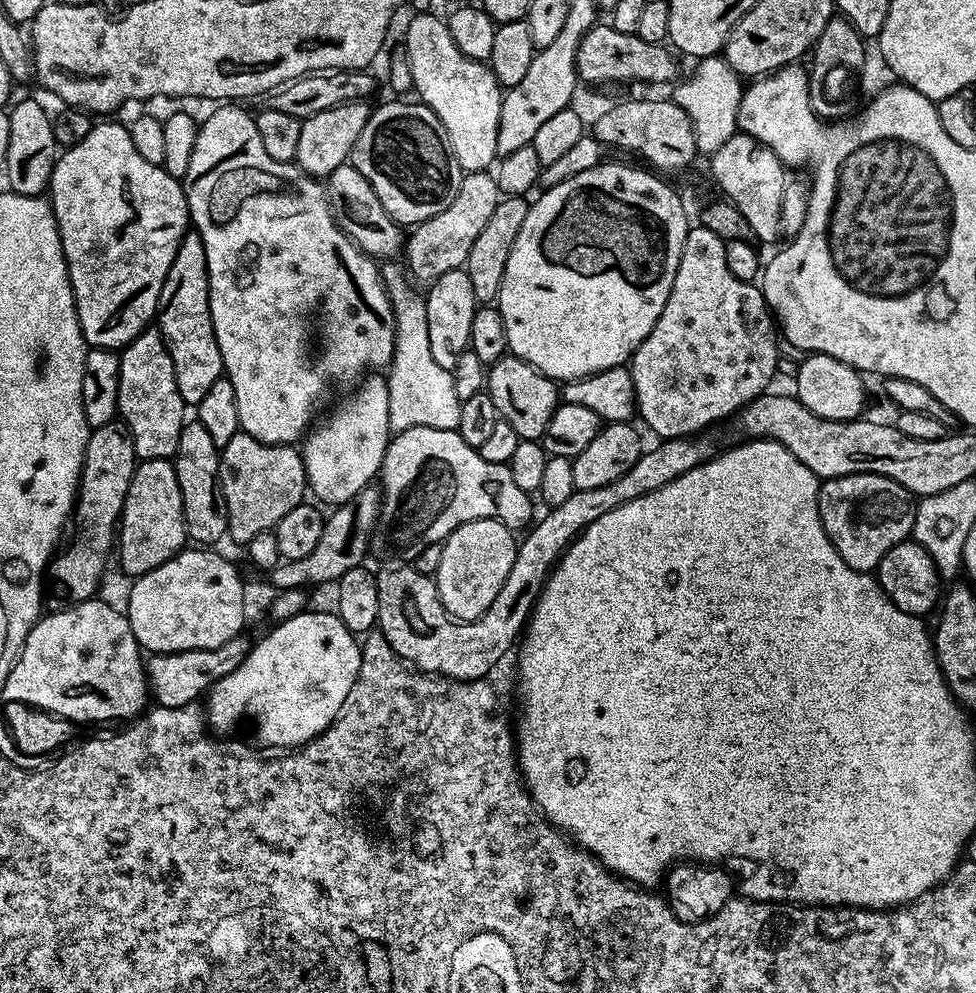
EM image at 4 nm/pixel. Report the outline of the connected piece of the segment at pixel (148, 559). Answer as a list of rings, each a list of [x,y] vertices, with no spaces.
[[[140,460],[136,465],[130,490],[118,525],[118,556],[120,568],[128,578],[144,576],[162,566],[162,562],[181,551],[186,544],[182,490],[172,460]]]

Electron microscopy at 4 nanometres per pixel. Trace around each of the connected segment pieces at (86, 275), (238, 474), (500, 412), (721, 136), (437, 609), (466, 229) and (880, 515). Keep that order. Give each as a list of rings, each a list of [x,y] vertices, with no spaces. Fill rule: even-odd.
[[[97,123],[78,142],[78,146],[70,146],[63,149],[56,157],[56,165],[52,171],[52,177],[46,189],[52,205],[52,213],[58,226],[58,234],[62,242],[62,250],[66,258],[68,267],[68,277],[72,283],[72,293],[76,299],[76,313],[80,329],[84,335],[85,345],[93,348],[111,348],[113,350],[123,350],[127,348],[130,341],[145,328],[153,323],[160,306],[160,295],[162,294],[162,282],[166,274],[170,274],[170,262],[174,262],[174,254],[178,254],[178,246],[182,238],[190,230],[190,217],[188,215],[188,199],[184,193],[184,186],[181,181],[174,179],[163,166],[148,162],[138,154],[137,147],[131,138],[129,129],[123,124],[100,124]]]
[[[242,430],[236,432],[234,438],[230,438],[230,442],[226,442],[226,446],[220,449],[220,489],[226,498],[230,540],[240,546],[246,546],[250,538],[254,538],[254,534],[275,529],[276,523],[286,518],[286,514],[290,514],[290,510],[294,510],[294,506],[298,506],[305,499],[307,482],[304,457],[295,447],[286,444],[264,444]]]
[[[505,354],[487,369],[486,391],[492,397],[497,417],[510,422],[510,426],[514,426],[521,440],[539,441],[557,404],[561,403],[557,381],[543,376],[534,366],[511,354]]]
[[[721,55],[701,57],[697,64],[699,65],[692,76],[673,85],[675,88],[670,92],[670,98],[690,118],[691,125],[694,126],[697,151],[701,155],[710,156],[738,130],[744,84]]]
[[[697,434],[682,440],[660,440],[657,448],[641,451],[638,462],[622,478],[610,482],[610,486],[600,486],[598,490],[575,490],[570,494],[566,502],[556,507],[549,507],[540,521],[537,519],[523,533],[522,539],[516,545],[516,557],[514,566],[502,582],[502,590],[498,590],[498,598],[494,598],[491,606],[484,611],[479,620],[461,622],[452,619],[442,606],[440,595],[436,589],[436,581],[433,577],[422,574],[415,566],[396,566],[400,568],[388,568],[385,572],[375,573],[376,585],[378,586],[378,606],[385,617],[392,616],[392,637],[389,638],[387,647],[400,655],[400,659],[409,665],[415,666],[419,671],[442,676],[450,680],[483,680],[500,664],[500,659],[513,648],[521,639],[525,631],[528,617],[532,615],[532,609],[536,606],[536,599],[544,588],[544,581],[548,579],[554,565],[560,557],[568,551],[569,544],[576,539],[577,535],[584,531],[588,525],[594,523],[602,514],[610,514],[618,506],[626,502],[634,502],[634,498],[642,498],[642,494],[650,494],[694,470],[700,464],[717,455],[718,447],[708,434]]]
[[[491,171],[461,175],[454,202],[450,202],[446,210],[434,214],[434,218],[426,218],[407,233],[402,260],[409,277],[417,285],[427,286],[442,278],[442,274],[450,274],[450,270],[464,268],[470,258],[470,246],[474,246],[474,238],[478,238],[478,233],[485,228],[486,222],[494,215],[494,206],[498,206],[501,199],[502,193]]]
[[[873,472],[840,476],[836,480],[825,480],[820,486],[820,517],[822,526],[838,554],[856,572],[871,573],[880,559],[898,542],[909,539],[915,526],[917,501],[902,485]]]

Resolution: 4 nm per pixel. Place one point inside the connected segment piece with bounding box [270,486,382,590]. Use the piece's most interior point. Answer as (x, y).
(347, 531)

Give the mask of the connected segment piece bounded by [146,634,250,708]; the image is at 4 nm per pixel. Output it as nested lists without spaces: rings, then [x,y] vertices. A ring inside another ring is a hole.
[[[241,634],[230,638],[230,642],[214,650],[157,652],[149,655],[146,660],[146,671],[151,699],[161,708],[177,708],[197,703],[201,697],[212,691],[212,687],[218,681],[226,678],[226,674],[234,674],[234,670],[242,666],[250,647],[250,640],[246,637],[247,635]]]

